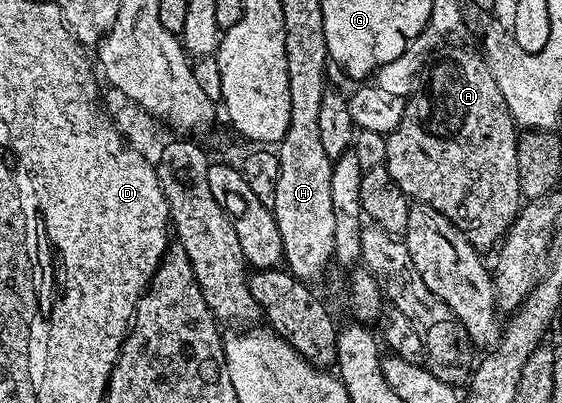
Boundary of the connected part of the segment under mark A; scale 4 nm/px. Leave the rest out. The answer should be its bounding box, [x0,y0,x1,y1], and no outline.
[383,43,522,251]

